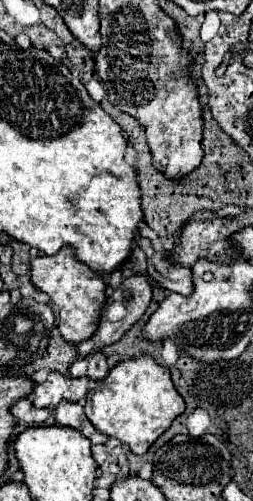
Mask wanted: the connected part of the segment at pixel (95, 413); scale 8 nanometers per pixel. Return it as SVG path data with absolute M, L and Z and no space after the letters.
M149 355L121 361L105 379L93 383L93 393L87 395L85 403L85 415L93 427L129 445L137 455L143 455L183 411L185 401L177 393L169 369Z

